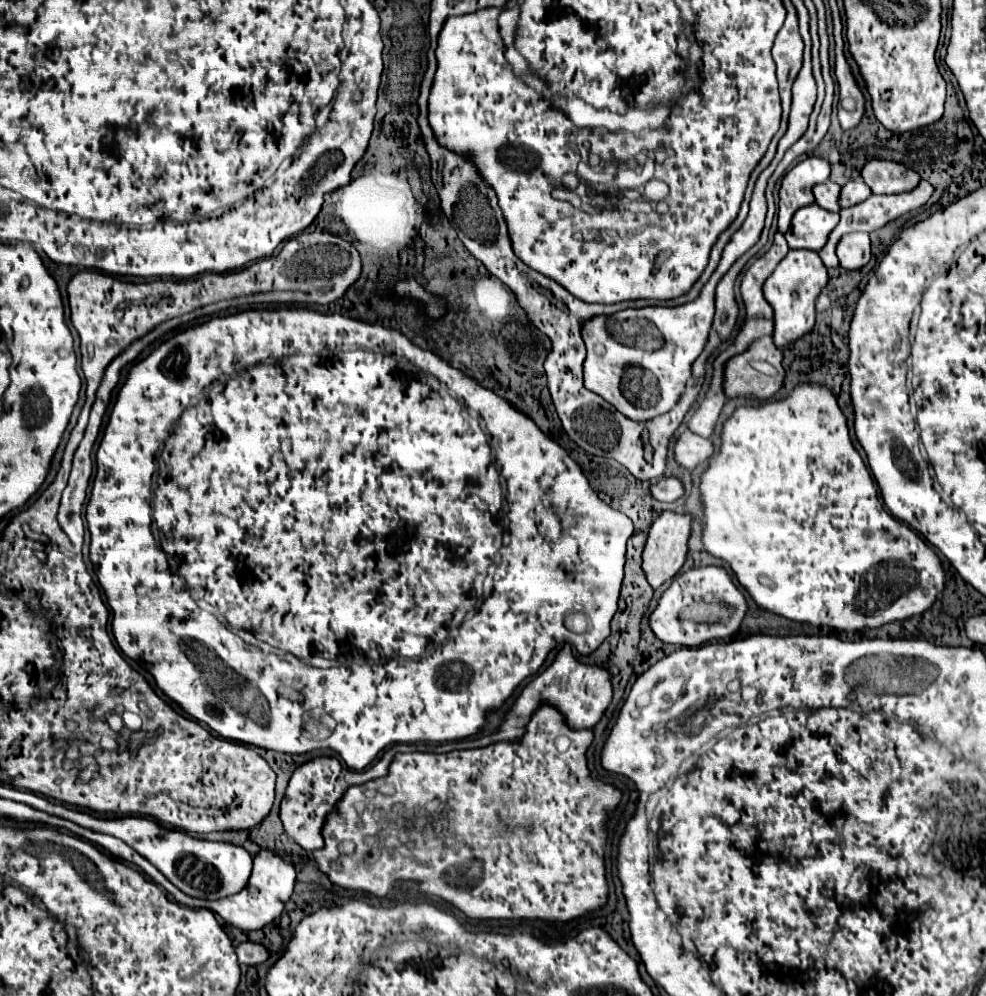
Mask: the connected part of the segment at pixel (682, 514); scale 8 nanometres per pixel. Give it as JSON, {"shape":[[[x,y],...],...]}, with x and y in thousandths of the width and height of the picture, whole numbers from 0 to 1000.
{"shape":[[[671,513],[659,529],[657,543],[651,555],[651,571],[655,573],[657,585],[667,591],[671,585],[682,581],[694,567],[698,557],[698,541],[702,537],[702,517],[698,513]]]}

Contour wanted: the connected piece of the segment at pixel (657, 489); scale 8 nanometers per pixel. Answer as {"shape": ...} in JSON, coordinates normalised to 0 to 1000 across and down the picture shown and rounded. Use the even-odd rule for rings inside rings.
{"shape":[[[673,479],[673,481],[669,481],[665,487],[659,489],[659,493],[661,493],[661,497],[667,503],[675,503],[675,505],[682,505],[682,503],[694,499],[694,487],[686,479]]]}

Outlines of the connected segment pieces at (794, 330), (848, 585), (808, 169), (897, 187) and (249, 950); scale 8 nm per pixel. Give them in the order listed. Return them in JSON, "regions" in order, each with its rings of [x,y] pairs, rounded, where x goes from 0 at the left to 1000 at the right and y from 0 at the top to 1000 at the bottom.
{"regions":[[[[803,250],[789,264],[785,274],[775,284],[775,296],[785,310],[785,344],[793,350],[807,340],[815,338],[826,328],[826,302],[830,294],[840,284],[840,272],[834,266],[834,260],[828,252],[811,252]]],[[[809,387],[795,403],[783,403],[771,409],[748,409],[742,415],[742,419],[734,425],[730,455],[720,461],[720,467],[712,475],[710,481],[712,481],[710,499],[716,509],[714,511],[716,529],[712,535],[714,549],[718,555],[732,561],[746,575],[748,583],[759,591],[761,599],[769,605],[771,611],[783,613],[787,617],[793,617],[805,623],[822,626],[828,630],[870,634],[876,630],[886,632],[886,630],[895,630],[905,623],[915,623],[925,617],[933,617],[949,603],[949,599],[957,591],[957,573],[953,569],[953,561],[923,529],[919,529],[911,519],[907,519],[901,511],[897,511],[897,505],[890,499],[890,489],[886,485],[886,479],[860,439],[858,419],[854,417],[846,395],[840,393],[838,389]]],[[[822,158],[803,168],[795,176],[789,204],[789,232],[797,234],[803,216],[811,208],[826,204],[824,188],[828,184],[836,184],[840,178],[842,178],[842,164],[832,158]]],[[[884,160],[874,168],[874,178],[878,186],[888,196],[905,196],[917,194],[933,184],[933,176],[915,164],[899,162],[899,160]]],[[[249,945],[249,947],[239,951],[239,959],[241,959],[241,965],[245,969],[264,969],[264,967],[268,967],[272,963],[274,957],[266,947]]]]}

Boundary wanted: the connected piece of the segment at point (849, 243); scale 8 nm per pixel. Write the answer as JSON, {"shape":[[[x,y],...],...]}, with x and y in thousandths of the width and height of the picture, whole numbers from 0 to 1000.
{"shape":[[[862,234],[850,242],[848,248],[852,266],[856,270],[872,270],[882,262],[882,238],[880,234]]]}

